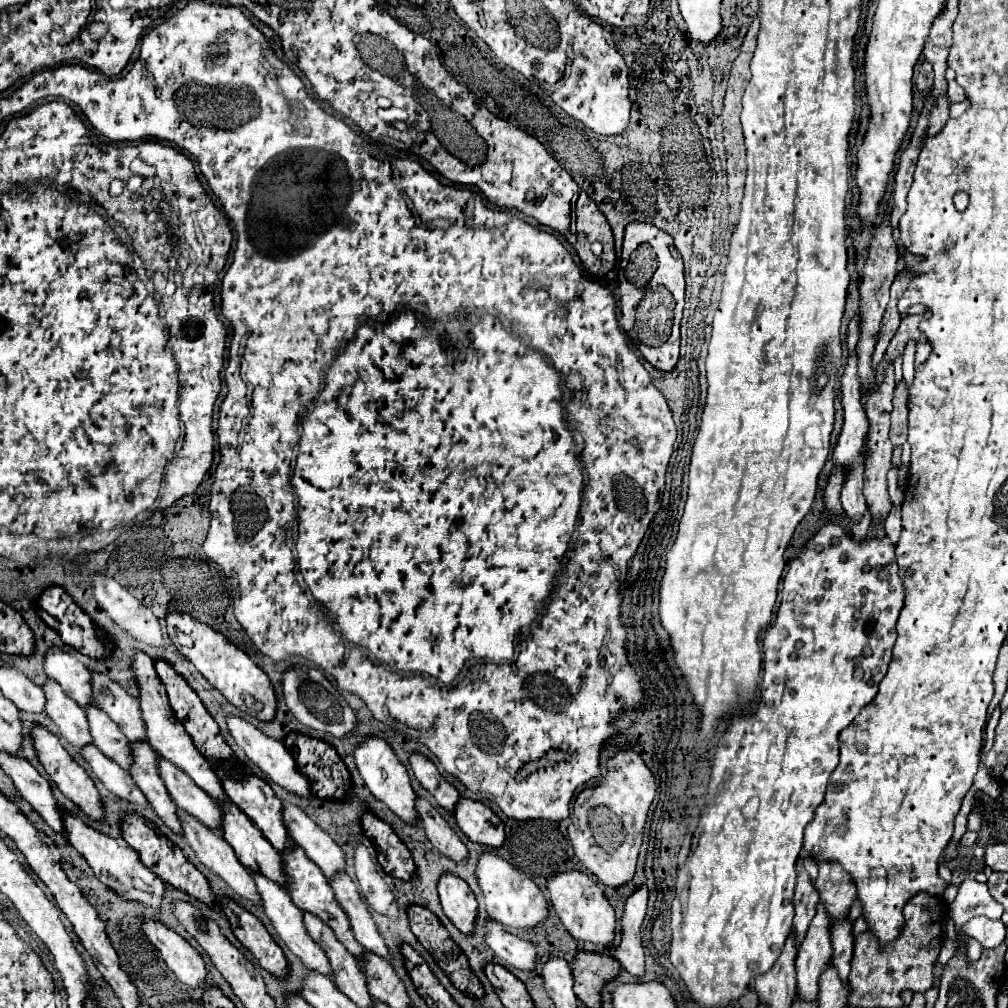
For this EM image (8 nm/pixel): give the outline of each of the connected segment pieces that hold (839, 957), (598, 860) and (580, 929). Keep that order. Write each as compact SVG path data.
M838 920L832 928L832 968L838 972L838 976L844 980L848 978L850 972L850 960L852 960L852 948L854 948L854 938L852 938L852 924L850 920Z
M618 748L606 760L606 774L598 788L584 788L574 800L568 840L576 858L606 886L622 886L632 880L642 846L642 830L656 794L656 782L644 760L628 748Z
M574 870L574 872L564 872L564 874L556 874L552 878L548 878L548 894L550 894L550 902L556 910L556 914L560 916L562 924L566 926L566 930L578 938L578 940L588 940L594 944L610 944L614 940L614 928L616 928L616 918L614 918L614 908L610 906L610 902L606 900L604 892L598 888L598 884Z

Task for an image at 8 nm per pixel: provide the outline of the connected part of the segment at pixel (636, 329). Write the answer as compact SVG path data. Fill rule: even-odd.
M630 222L624 230L624 246L622 256L630 256L642 242L648 242L658 256L658 270L650 278L642 292L634 290L632 284L618 280L618 304L622 312L622 332L636 344L642 356L656 366L658 370L672 370L678 362L678 346L680 346L680 318L684 308L684 266L678 250L672 244L672 236L664 230L656 228L648 222ZM632 296L632 298L630 298ZM656 356L656 358L654 358Z

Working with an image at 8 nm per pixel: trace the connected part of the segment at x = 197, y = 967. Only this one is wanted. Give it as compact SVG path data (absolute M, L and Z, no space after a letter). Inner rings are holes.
M142 918L140 930L152 942L152 946L162 954L166 966L176 974L176 978L192 988L206 986L206 968L202 956L172 928L160 920Z

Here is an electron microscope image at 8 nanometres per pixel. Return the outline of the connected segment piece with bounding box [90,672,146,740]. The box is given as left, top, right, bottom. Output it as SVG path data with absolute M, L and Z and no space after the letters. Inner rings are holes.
M90 672L92 694L98 708L102 708L128 740L146 740L142 736L142 716L138 712L138 698L130 696L120 684L110 680L106 672Z

